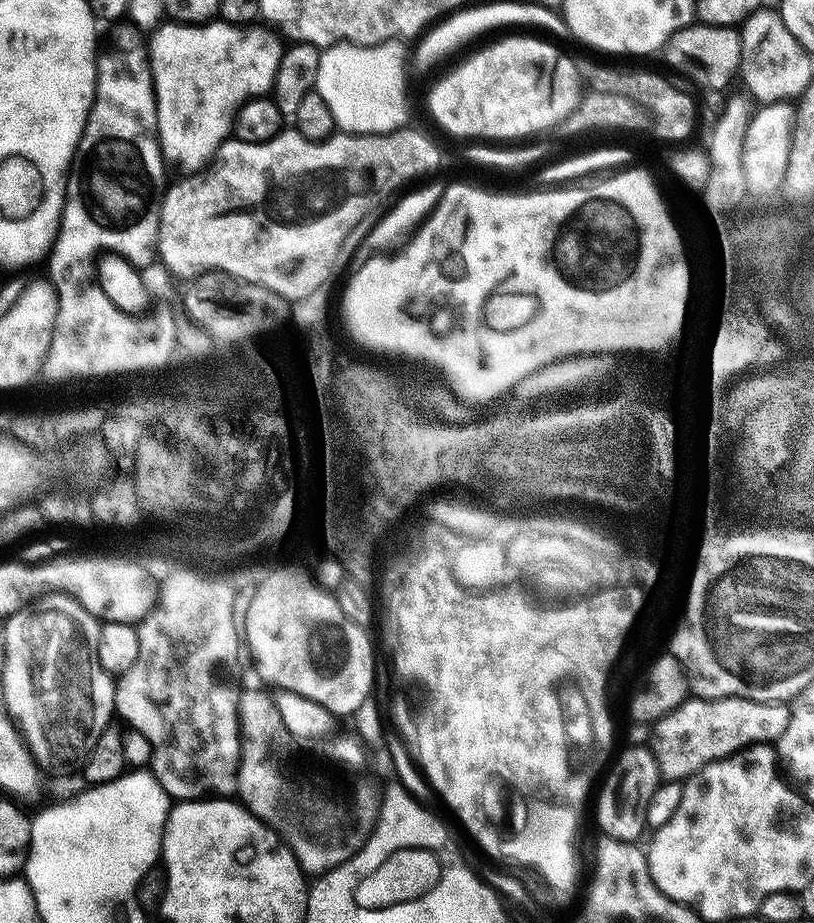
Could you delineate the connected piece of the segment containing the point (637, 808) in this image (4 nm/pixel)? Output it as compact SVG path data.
M651 747L628 748L616 760L616 765L603 777L600 797L596 800L596 824L604 836L629 842L639 841L644 832L644 819L648 816L648 806L656 787L662 784L662 777Z

